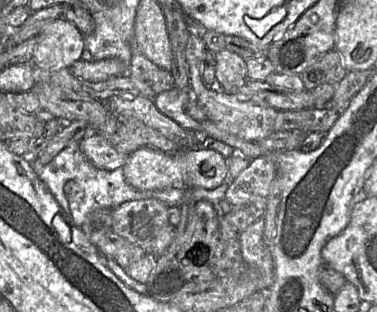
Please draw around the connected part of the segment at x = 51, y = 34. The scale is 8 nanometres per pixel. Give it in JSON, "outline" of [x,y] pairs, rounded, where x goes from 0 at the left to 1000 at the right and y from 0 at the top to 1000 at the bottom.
{"outline":[[[154,58],[125,77],[98,112],[82,202],[133,231],[186,221],[215,192],[225,119],[191,74]]]}

